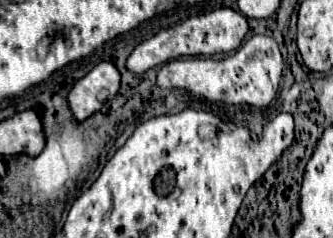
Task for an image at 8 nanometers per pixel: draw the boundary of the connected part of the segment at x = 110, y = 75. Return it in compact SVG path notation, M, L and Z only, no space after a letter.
M99 63L83 79L79 79L67 95L69 109L77 121L85 121L99 111L119 91L119 71L113 63Z

